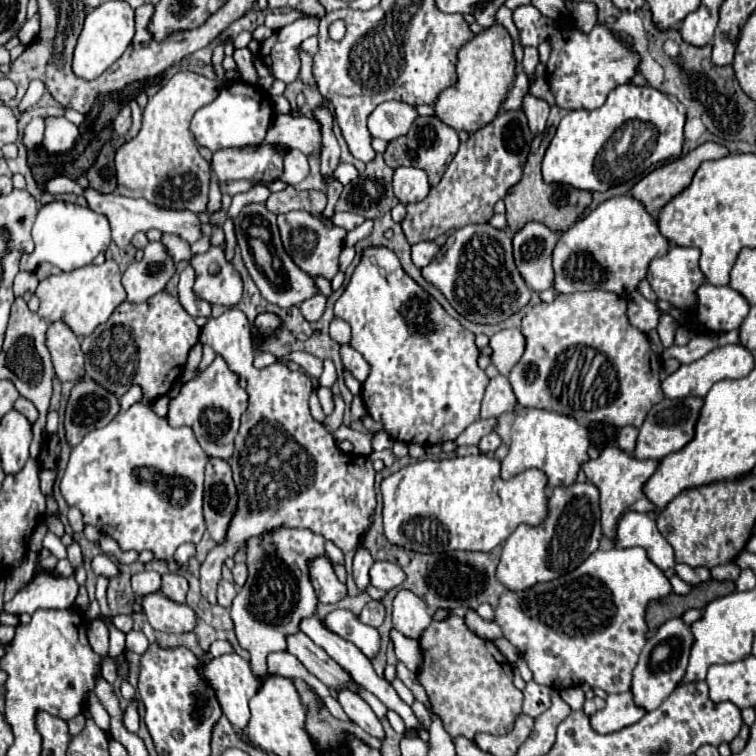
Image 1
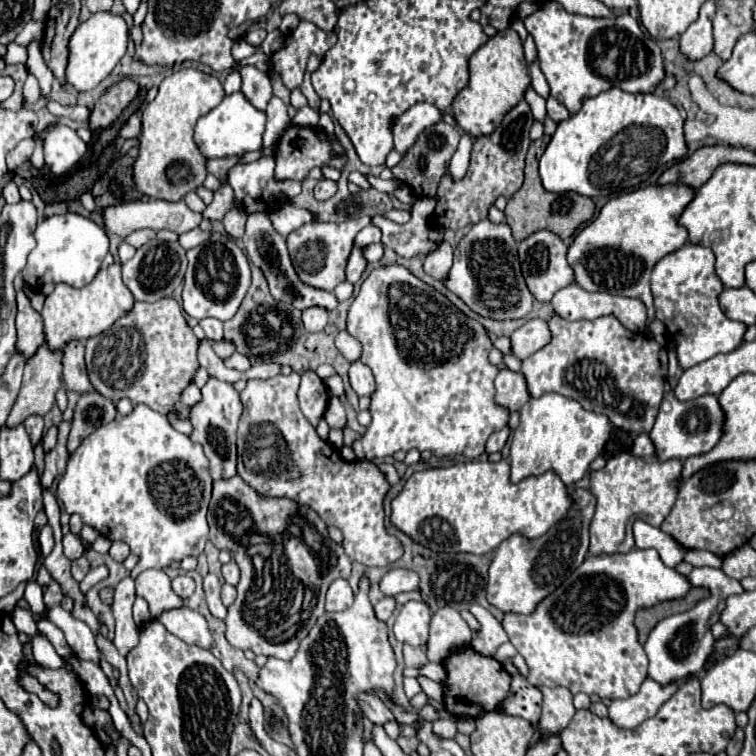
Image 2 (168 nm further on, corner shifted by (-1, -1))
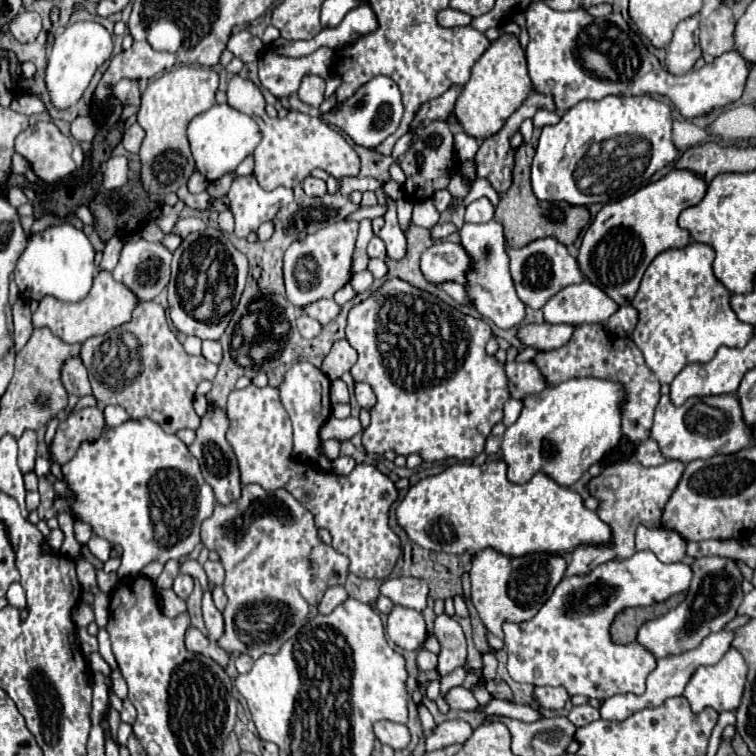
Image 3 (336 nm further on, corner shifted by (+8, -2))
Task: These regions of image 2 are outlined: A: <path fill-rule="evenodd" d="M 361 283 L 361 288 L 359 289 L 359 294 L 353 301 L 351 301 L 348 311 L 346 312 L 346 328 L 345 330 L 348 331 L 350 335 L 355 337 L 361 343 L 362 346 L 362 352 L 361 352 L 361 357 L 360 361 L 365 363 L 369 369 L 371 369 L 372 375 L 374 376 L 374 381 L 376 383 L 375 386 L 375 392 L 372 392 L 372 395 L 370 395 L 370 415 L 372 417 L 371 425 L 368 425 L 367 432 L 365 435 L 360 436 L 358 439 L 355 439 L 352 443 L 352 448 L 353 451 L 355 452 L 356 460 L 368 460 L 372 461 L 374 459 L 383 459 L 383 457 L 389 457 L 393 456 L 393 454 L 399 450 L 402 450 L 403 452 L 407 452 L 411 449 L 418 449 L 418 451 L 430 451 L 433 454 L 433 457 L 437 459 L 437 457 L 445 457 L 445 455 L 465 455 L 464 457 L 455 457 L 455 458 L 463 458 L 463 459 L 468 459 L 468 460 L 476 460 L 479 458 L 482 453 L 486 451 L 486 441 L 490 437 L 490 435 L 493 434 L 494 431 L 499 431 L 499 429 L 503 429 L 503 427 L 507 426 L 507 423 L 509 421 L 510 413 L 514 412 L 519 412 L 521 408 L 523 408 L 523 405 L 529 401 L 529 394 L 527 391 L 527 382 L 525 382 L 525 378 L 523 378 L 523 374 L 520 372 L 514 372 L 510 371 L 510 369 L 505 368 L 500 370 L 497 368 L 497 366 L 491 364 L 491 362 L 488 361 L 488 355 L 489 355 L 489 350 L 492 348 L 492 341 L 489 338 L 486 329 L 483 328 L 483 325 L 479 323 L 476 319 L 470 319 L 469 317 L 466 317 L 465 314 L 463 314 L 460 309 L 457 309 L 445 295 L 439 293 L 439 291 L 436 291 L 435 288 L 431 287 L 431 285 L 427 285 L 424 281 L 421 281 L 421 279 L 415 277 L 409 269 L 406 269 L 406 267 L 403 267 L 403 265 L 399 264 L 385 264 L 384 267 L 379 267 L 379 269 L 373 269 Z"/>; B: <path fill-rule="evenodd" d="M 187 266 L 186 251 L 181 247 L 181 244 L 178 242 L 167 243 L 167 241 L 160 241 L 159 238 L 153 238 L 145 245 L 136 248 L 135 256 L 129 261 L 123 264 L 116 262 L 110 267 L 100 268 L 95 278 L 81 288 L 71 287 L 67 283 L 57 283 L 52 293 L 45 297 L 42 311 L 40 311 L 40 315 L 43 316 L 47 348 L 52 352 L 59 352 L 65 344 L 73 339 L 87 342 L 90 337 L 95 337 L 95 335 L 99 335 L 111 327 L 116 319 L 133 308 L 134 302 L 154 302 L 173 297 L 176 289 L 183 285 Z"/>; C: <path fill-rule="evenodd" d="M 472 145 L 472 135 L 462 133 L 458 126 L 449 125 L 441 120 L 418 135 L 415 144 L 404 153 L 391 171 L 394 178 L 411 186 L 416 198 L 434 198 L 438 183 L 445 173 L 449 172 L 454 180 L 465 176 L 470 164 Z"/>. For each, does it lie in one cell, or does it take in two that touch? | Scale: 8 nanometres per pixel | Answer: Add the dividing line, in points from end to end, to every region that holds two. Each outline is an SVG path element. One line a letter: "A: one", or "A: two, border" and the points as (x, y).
A: two, border (500, 370), (495, 375), (493, 381), (493, 399), (497, 404), (510, 412)
B: two, border (122, 264), (121, 280), (135, 301)
C: two, border (463, 133), (448, 163), (448, 171)

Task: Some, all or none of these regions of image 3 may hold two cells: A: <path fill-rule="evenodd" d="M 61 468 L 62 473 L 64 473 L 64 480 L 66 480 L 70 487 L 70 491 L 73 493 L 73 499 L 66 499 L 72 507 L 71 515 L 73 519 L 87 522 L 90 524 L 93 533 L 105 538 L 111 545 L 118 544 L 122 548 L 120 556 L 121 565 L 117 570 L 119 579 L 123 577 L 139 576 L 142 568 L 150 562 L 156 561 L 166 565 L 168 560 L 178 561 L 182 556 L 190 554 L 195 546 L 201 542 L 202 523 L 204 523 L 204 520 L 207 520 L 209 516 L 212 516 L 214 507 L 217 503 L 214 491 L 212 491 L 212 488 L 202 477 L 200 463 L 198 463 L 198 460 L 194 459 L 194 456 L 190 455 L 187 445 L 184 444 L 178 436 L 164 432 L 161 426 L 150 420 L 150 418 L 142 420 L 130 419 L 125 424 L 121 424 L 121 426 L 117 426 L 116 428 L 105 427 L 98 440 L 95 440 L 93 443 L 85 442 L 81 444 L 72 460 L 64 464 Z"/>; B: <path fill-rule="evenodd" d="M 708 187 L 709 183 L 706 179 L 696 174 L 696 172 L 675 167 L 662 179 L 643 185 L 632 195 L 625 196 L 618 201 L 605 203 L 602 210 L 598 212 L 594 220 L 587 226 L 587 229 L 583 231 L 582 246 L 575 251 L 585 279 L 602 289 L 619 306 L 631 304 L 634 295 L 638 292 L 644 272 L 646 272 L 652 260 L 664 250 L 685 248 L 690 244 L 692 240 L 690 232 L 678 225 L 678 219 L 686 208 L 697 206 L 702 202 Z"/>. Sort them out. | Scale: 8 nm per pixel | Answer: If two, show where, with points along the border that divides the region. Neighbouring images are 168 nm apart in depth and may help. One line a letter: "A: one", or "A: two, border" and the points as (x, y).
A: one
B: one

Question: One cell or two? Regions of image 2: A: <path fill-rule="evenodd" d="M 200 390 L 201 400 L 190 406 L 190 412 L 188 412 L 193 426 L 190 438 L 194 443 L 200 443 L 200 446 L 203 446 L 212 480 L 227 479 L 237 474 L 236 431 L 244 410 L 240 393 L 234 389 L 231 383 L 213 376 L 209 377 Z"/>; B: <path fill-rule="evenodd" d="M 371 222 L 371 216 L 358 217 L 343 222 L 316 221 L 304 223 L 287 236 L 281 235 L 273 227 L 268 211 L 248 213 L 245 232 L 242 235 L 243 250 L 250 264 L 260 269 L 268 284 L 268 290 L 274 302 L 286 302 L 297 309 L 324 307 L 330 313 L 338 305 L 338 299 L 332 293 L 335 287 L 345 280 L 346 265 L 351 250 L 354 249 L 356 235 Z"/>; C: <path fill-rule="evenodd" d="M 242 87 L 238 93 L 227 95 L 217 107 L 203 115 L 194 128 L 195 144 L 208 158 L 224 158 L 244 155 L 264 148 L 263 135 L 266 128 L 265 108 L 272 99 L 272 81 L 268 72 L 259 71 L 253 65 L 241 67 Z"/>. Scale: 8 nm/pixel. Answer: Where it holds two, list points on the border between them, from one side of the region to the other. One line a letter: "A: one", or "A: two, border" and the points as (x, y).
A: one
B: two, border (286, 236), (285, 244), (296, 274), (304, 282), (331, 292)
C: two, border (240, 90), (256, 107), (263, 110)

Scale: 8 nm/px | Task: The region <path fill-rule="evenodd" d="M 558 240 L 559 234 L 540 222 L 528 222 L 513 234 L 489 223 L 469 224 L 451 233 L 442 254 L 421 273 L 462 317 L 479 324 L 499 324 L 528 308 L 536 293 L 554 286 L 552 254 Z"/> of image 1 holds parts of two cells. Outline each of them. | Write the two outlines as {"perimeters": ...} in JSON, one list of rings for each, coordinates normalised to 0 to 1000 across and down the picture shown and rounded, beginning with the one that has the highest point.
{"perimeters":[[[[706,292],[677,310],[683,353],[705,389],[733,378],[730,336],[738,317],[738,308]]],[[[647,295],[620,296],[599,306],[586,324],[585,336],[557,356],[557,361],[611,419],[634,429],[668,426],[679,415],[698,407],[708,390],[683,353],[677,310]]]]}

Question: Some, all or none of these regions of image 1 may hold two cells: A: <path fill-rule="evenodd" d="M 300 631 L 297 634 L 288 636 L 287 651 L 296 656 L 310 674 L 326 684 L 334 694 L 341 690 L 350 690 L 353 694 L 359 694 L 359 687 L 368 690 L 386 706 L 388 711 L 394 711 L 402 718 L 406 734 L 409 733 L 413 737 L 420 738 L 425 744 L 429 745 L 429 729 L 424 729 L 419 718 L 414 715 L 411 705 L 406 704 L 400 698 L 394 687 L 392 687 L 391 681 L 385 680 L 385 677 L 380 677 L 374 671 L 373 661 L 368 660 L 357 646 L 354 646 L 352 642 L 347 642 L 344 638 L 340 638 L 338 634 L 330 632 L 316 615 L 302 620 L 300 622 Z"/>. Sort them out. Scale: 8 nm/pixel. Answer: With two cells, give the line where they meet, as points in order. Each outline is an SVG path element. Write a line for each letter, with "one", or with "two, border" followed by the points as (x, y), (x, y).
A: two, border (301, 631), (317, 643), (359, 686)

